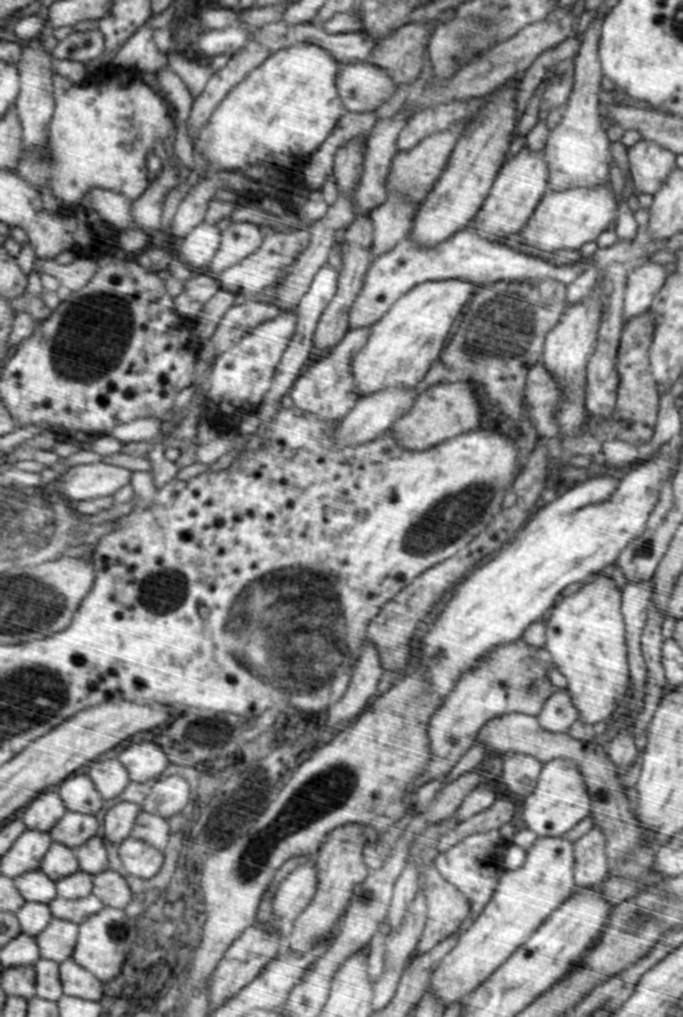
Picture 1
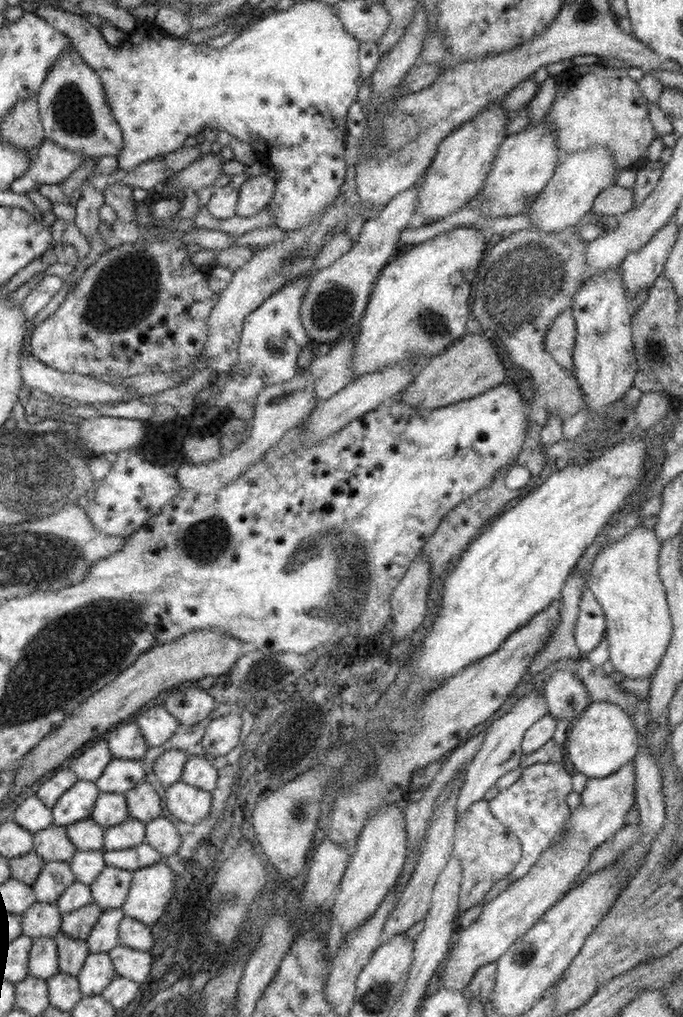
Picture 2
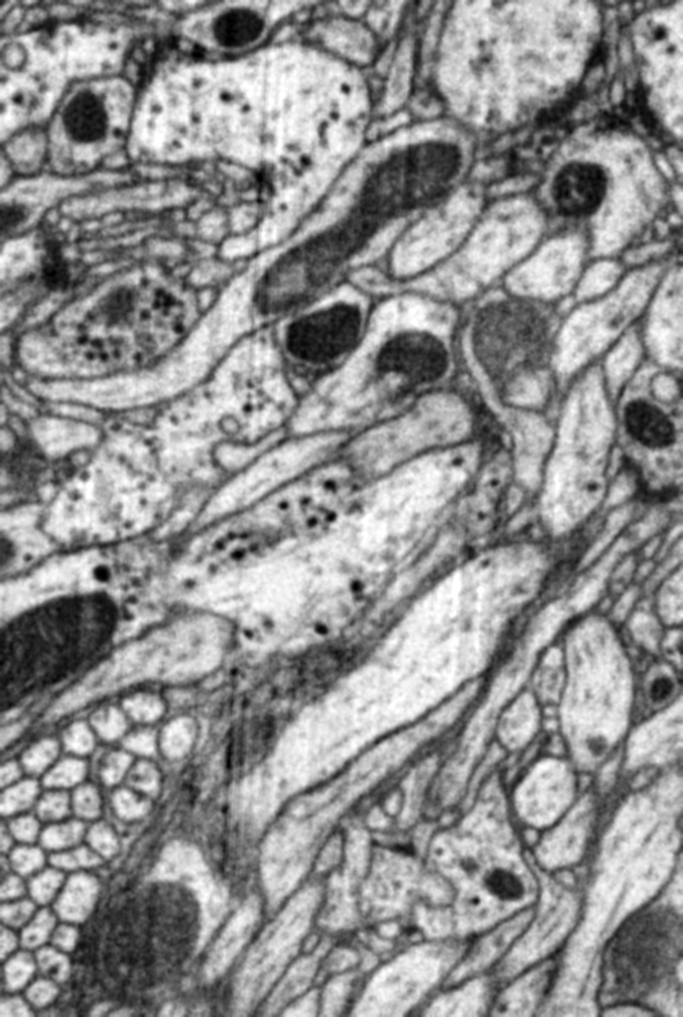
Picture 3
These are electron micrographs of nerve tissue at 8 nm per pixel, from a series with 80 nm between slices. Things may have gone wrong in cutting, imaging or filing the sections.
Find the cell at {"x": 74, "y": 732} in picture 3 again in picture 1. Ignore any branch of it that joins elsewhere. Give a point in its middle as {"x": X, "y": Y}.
{"x": 80, "y": 793}

